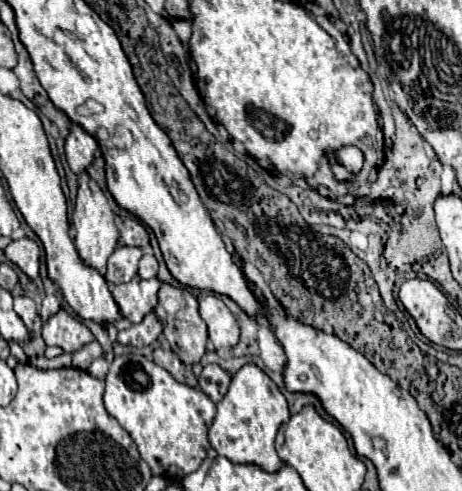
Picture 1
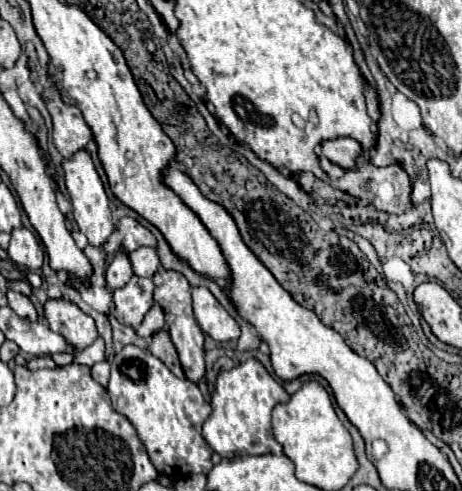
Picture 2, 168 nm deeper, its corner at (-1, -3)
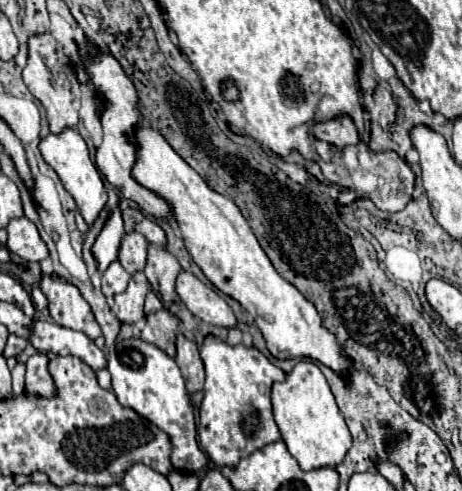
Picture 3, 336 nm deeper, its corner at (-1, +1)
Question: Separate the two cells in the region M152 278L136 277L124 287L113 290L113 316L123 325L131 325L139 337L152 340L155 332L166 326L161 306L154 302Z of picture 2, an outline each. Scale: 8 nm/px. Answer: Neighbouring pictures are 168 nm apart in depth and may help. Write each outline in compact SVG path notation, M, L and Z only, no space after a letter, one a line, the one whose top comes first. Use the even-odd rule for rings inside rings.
M133 274L131 280L124 287L113 290L115 303L113 316L123 325L139 327L145 318L145 314L154 304L154 287L152 278L136 277Z
M154 302L153 307L145 314L145 318L141 322L141 325L134 328L134 330L139 337L150 341L153 335L155 335L155 332L161 331L165 326L164 313L161 306L159 306L157 302Z

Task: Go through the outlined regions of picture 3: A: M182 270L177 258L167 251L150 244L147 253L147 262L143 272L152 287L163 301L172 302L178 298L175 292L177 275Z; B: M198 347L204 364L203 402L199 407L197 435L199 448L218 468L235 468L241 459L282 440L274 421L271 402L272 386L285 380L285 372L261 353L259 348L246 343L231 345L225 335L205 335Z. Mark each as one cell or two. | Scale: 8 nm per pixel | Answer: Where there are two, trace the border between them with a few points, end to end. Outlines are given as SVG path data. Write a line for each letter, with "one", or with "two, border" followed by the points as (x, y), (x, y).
A: one
B: one

